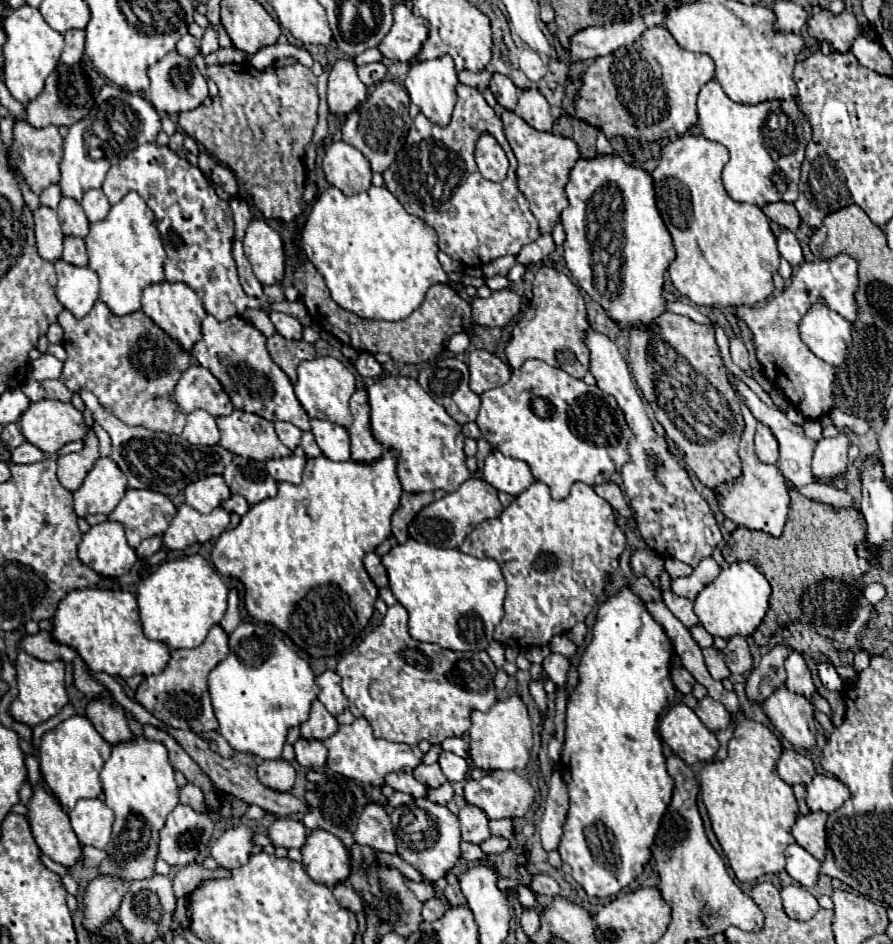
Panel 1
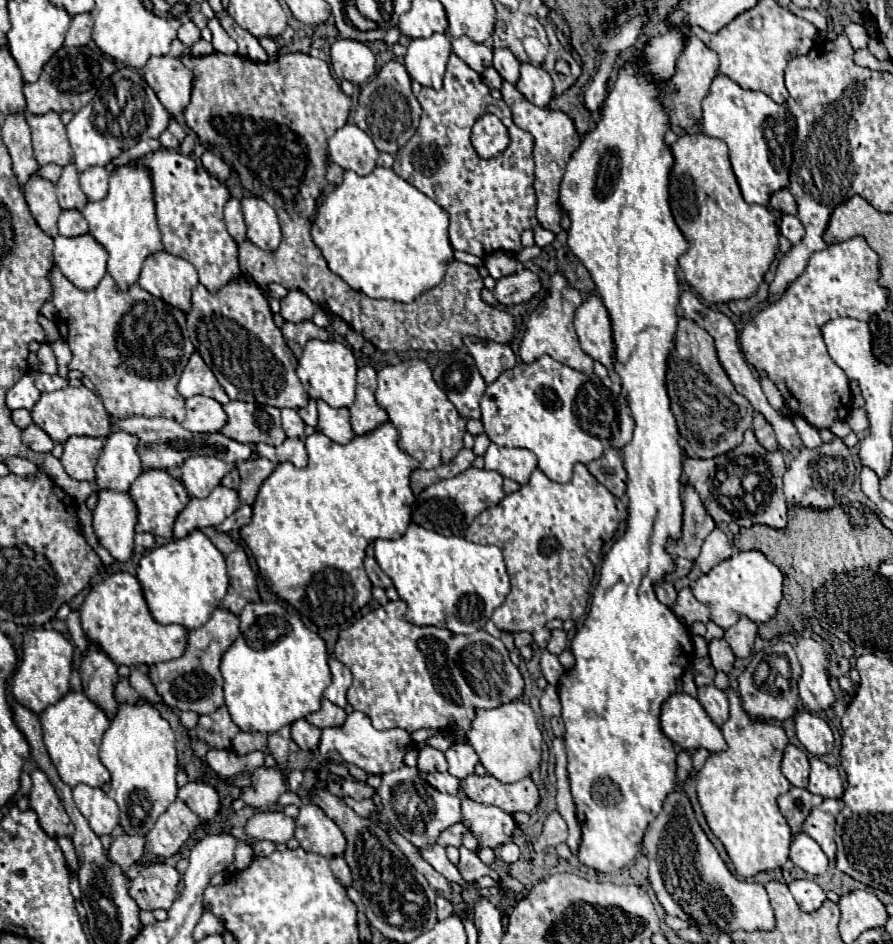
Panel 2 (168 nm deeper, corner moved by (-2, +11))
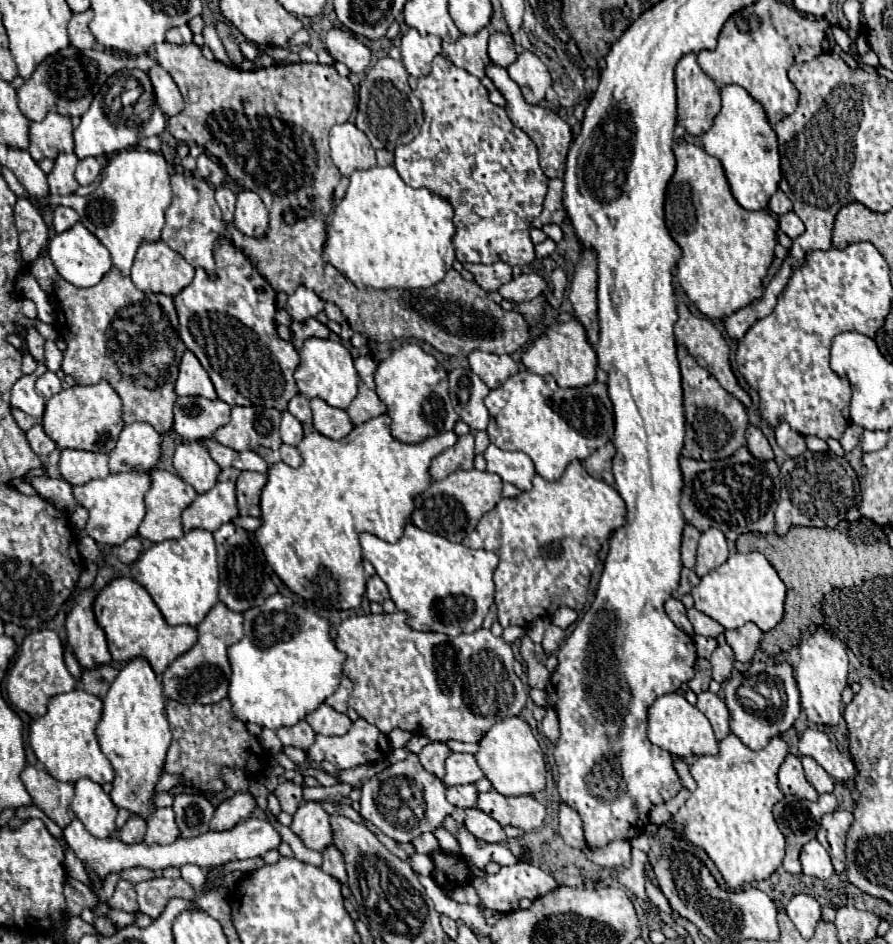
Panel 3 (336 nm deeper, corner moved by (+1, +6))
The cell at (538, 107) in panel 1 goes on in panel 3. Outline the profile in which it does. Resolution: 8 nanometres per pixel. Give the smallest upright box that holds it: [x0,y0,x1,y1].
[506,51,552,105]

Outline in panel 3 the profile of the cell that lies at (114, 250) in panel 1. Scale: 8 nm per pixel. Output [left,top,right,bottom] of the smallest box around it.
[48,149,172,275]

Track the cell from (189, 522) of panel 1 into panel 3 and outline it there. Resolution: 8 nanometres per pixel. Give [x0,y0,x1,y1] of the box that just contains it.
[182,481,238,531]

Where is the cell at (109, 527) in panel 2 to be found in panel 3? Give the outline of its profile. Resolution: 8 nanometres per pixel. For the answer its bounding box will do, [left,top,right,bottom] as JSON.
[74,471,150,545]

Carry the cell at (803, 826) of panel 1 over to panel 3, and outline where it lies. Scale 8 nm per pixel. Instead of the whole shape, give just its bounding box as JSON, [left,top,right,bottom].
[816,809,854,873]

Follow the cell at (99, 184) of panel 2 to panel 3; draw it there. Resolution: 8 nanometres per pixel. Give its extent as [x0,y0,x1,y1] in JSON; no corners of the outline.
[76,157,102,185]

